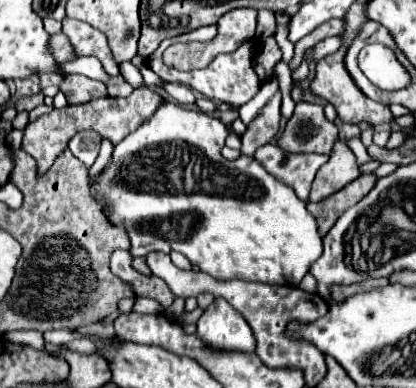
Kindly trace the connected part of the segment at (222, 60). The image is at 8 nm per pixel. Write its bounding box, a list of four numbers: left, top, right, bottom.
[148,25,260,107]

